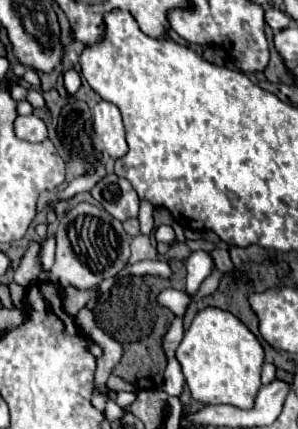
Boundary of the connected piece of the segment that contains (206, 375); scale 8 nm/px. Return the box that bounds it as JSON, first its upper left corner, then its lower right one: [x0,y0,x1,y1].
[177,307,265,409]

